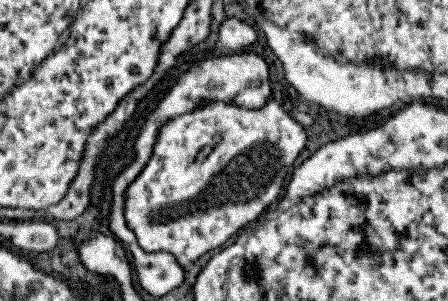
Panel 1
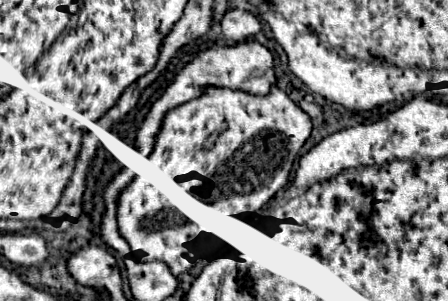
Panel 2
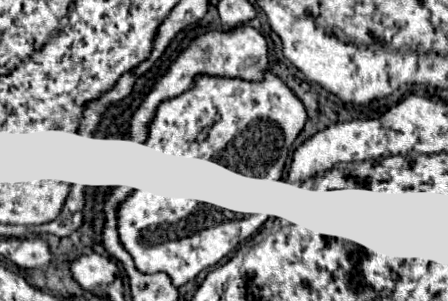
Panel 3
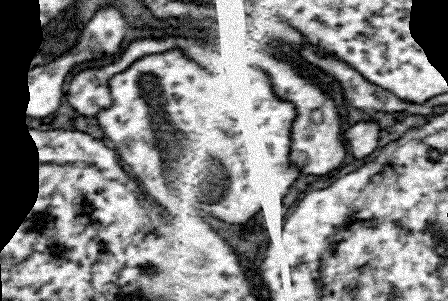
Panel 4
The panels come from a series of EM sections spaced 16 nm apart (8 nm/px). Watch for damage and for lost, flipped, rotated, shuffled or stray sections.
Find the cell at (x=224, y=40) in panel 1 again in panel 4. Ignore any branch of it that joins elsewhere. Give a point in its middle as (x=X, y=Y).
(x=361, y=139)

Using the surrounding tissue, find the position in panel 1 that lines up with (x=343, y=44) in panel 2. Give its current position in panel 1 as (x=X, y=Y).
(x=340, y=49)

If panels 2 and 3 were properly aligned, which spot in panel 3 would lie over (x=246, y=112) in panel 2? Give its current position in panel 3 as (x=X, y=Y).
(x=240, y=102)

